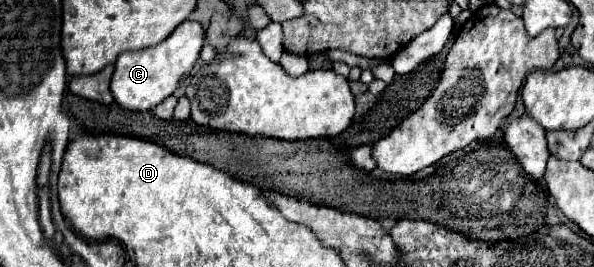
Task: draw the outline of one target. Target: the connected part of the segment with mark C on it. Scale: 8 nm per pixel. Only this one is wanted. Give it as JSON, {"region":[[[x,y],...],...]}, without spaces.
{"region":[[[187,20],[161,44],[153,48],[123,52],[117,58],[113,80],[111,80],[111,92],[113,92],[115,102],[125,110],[137,110],[137,112],[155,108],[167,96],[171,96],[177,90],[179,80],[191,72],[203,44],[205,44],[203,26],[199,22]]]}

